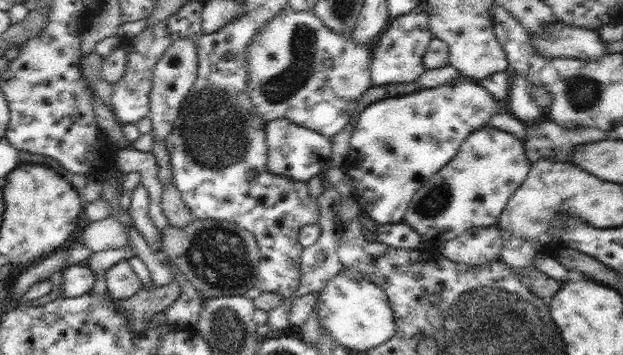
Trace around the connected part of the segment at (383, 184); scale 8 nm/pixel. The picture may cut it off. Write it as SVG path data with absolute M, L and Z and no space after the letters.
M457 76L453 83L415 90L411 95L388 97L370 103L360 113L349 141L348 155L341 166L353 183L352 198L357 201L364 214L377 223L401 222L413 194L421 185L457 155L459 146L470 133L490 124L490 119L498 111L504 110L509 110L506 101L495 99L475 79L465 76Z

